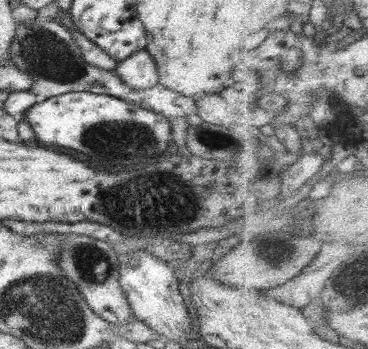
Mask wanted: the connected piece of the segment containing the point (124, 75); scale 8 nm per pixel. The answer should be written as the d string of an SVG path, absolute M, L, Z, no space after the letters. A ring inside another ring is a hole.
M145 48L117 63L115 74L134 89L152 88L159 83L156 61Z

